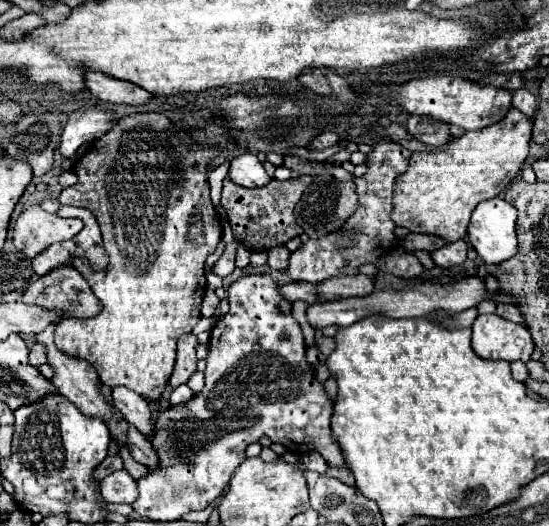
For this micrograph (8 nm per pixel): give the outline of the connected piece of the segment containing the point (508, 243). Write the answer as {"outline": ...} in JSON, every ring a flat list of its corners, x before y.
{"outline":[[503,198,477,204,467,240,487,264,499,264,517,254,517,210]]}

